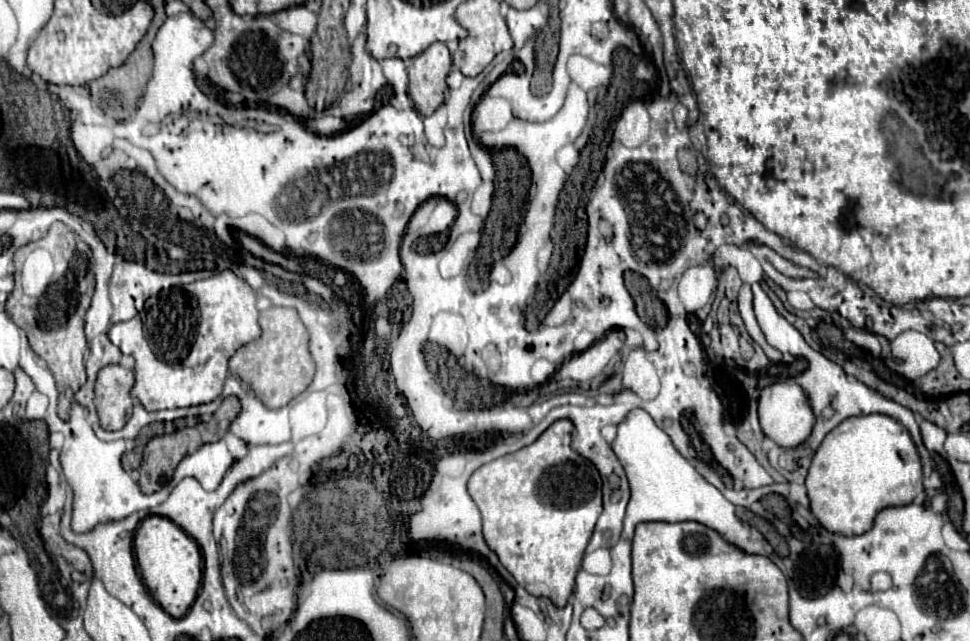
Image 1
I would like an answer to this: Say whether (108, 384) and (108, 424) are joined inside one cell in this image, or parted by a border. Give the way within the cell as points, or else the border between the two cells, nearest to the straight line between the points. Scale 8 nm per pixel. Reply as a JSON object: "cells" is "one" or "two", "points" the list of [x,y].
{"cells":"one","points":[[107,401]]}

